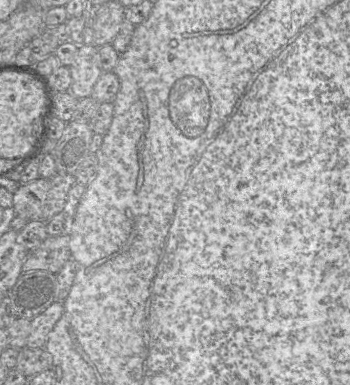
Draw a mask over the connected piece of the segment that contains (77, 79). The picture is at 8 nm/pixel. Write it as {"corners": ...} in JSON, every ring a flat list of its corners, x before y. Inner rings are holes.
{"corners":[[79,45,76,57,69,68,72,76,72,95,79,100,91,97,94,86,103,73,99,48,95,45]]}

